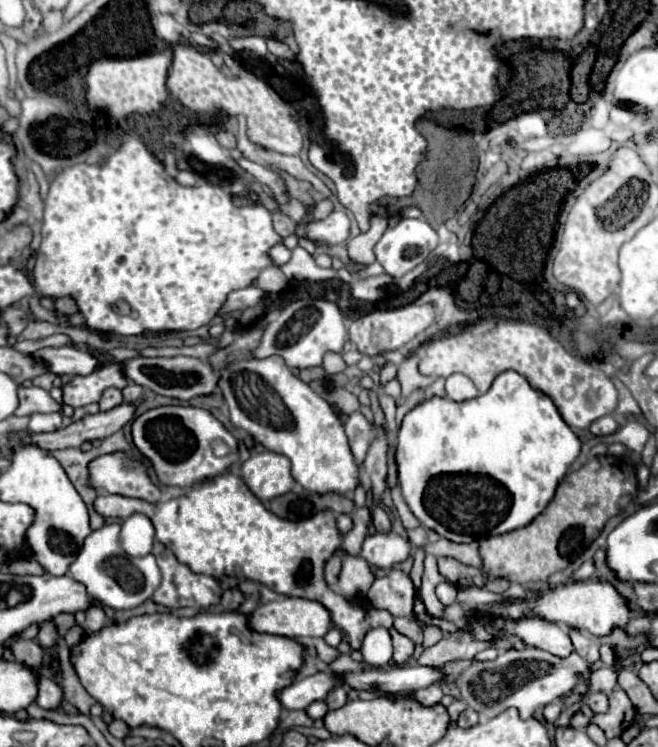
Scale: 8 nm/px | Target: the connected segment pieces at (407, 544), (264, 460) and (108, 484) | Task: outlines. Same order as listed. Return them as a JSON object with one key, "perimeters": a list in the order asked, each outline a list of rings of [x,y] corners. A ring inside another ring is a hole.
{"perimeters":[[[[377,531],[373,535],[367,535],[361,547],[361,557],[377,569],[391,569],[393,565],[399,565],[411,557],[411,553],[413,543],[395,531]]],[[[263,451],[253,453],[241,467],[241,477],[245,485],[261,499],[269,501],[279,497],[293,487],[293,477],[289,469],[289,459],[281,453]]],[[[123,451],[99,455],[87,465],[87,485],[97,491],[117,493],[135,499],[159,499],[161,491],[149,479],[147,467]]]]}

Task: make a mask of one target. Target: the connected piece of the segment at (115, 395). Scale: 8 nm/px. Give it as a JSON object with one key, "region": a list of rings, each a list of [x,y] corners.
{"region":[[[107,389],[107,391],[103,393],[101,401],[99,401],[99,409],[101,409],[101,411],[109,411],[109,409],[121,405],[121,403],[123,403],[121,391],[119,391],[119,389]]]}

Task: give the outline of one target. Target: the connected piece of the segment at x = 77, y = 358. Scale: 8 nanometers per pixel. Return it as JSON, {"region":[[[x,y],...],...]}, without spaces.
{"region":[[[59,347],[59,349],[41,349],[33,353],[37,359],[49,363],[49,371],[55,375],[85,375],[97,367],[97,359],[89,351],[81,351],[75,347]]]}

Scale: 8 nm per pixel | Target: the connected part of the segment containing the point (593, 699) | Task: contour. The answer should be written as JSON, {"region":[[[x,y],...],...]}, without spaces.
{"region":[[[589,693],[589,697],[587,697],[587,705],[591,707],[593,713],[605,713],[605,711],[609,709],[607,695],[605,695],[605,693]]]}

